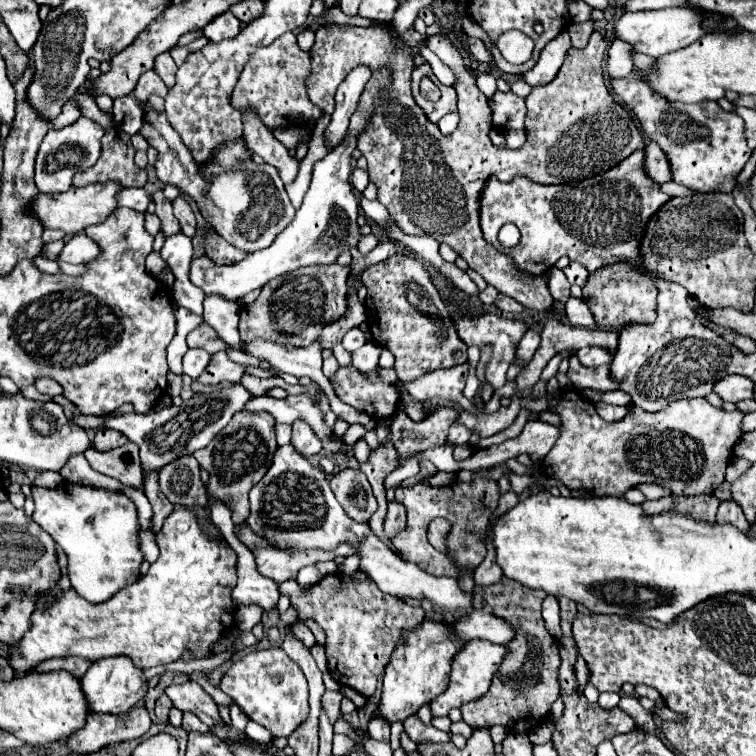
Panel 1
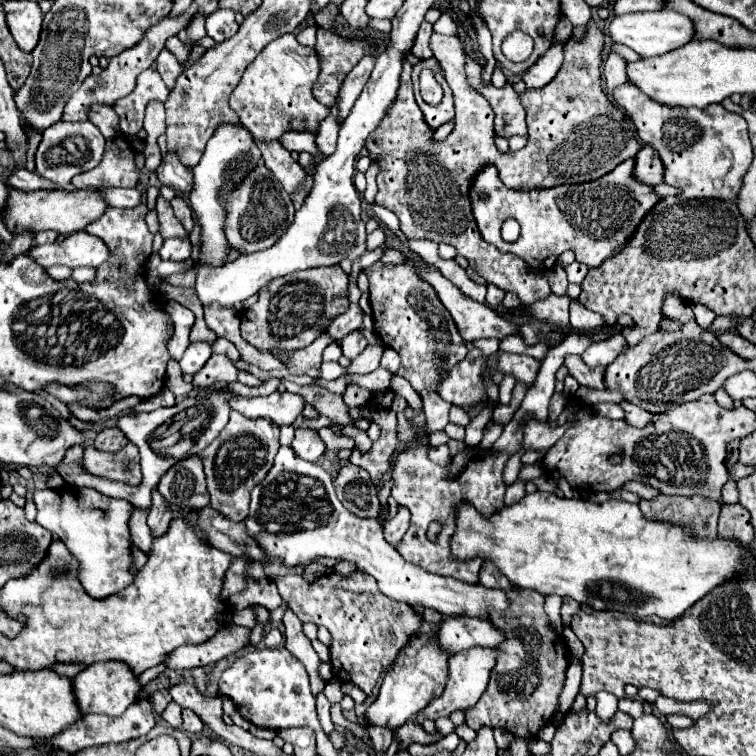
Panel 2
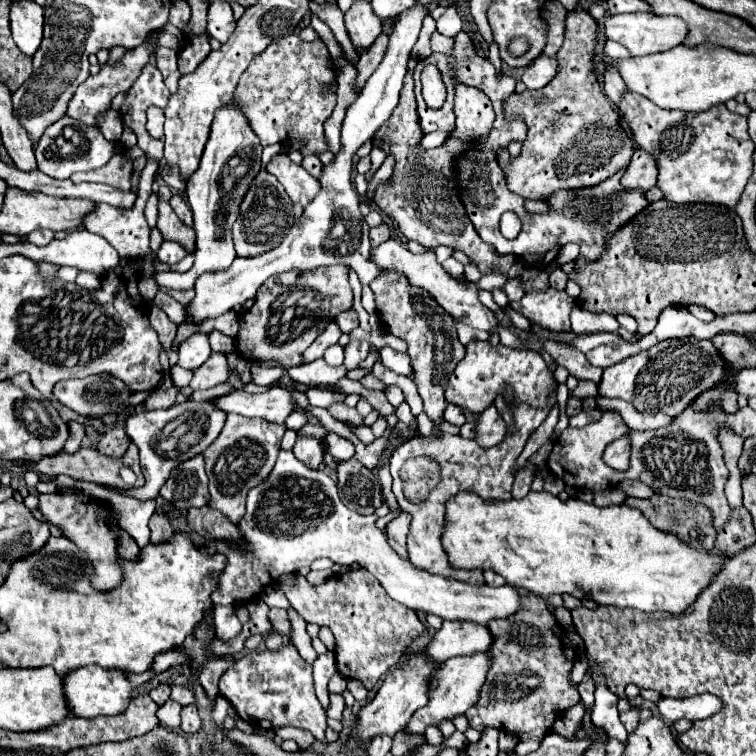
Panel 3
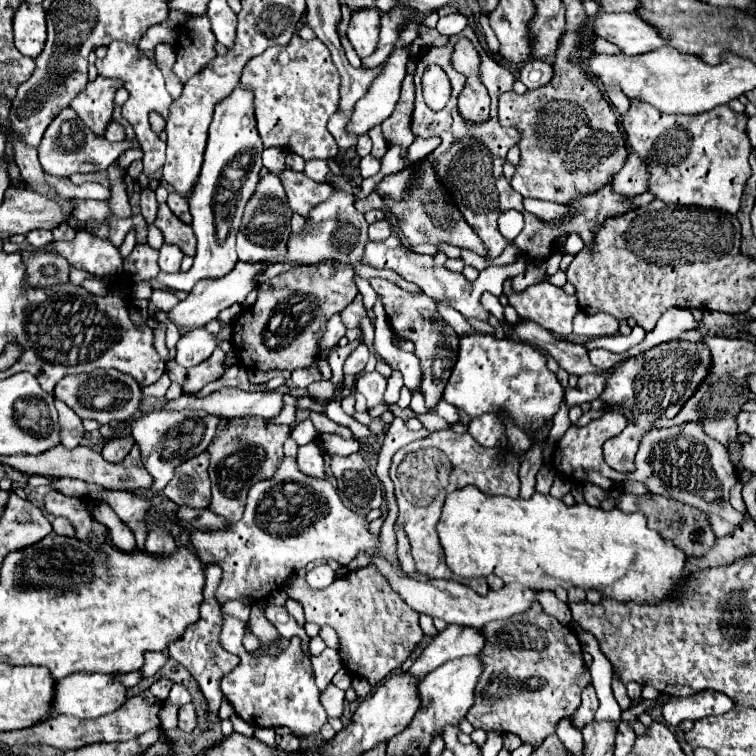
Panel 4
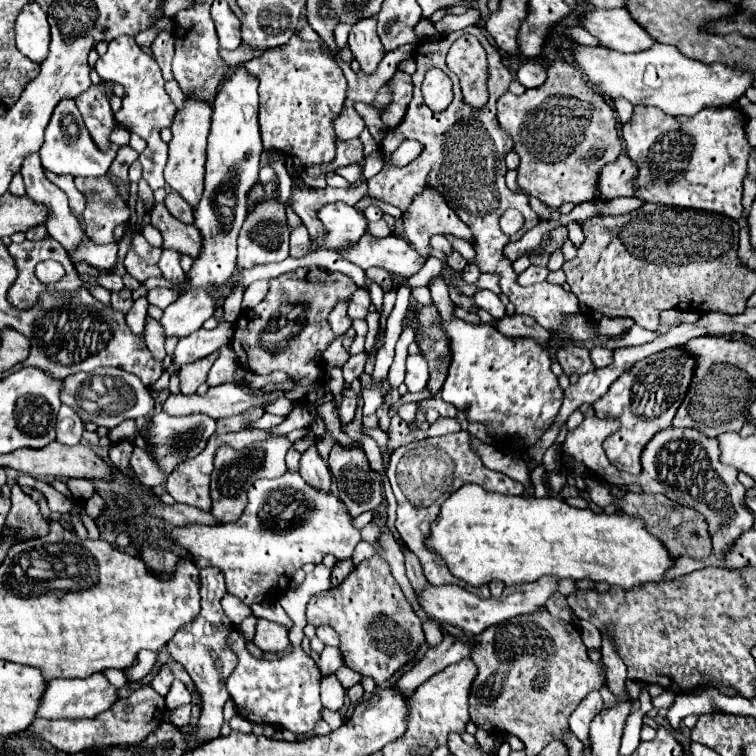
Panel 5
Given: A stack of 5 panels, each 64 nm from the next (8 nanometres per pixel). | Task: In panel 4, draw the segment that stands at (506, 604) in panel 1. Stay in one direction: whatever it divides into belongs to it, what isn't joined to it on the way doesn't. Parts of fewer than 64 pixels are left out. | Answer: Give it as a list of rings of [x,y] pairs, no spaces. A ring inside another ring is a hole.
[[[532,602],[532,608],[528,608],[528,612],[486,624],[484,636],[486,646],[478,654],[484,662],[484,672],[476,686],[476,702],[468,710],[466,720],[474,728],[480,728],[484,732],[512,732],[522,742],[538,748],[546,736],[556,732],[558,720],[572,714],[580,706],[580,692],[582,688],[590,686],[590,670],[584,666],[580,642],[568,626],[546,614],[540,602]]]

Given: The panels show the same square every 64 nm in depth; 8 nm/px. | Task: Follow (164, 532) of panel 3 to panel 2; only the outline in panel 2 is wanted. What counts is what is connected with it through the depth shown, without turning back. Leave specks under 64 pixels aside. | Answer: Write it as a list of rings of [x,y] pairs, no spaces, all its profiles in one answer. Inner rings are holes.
[[[152,492],[152,508],[148,514],[148,526],[152,530],[152,536],[158,538],[168,530],[170,520],[174,518],[168,500],[164,500],[164,496],[160,496],[160,492]]]

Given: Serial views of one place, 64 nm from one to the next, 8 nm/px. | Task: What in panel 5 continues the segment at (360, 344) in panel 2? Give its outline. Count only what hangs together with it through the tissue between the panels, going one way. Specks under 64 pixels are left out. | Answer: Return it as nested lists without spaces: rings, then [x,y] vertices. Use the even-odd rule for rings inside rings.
[[[360,352],[360,354],[356,354],[356,356],[350,356],[348,362],[342,366],[342,370],[344,370],[344,380],[346,380],[346,382],[352,382],[354,378],[358,378],[358,376],[364,372],[366,360],[368,360],[368,354],[366,354],[366,352]]]

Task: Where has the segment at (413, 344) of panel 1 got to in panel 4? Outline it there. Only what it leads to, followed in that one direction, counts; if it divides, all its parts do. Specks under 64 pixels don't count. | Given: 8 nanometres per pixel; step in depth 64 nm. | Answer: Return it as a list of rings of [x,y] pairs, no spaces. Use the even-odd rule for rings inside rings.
[[[372,278],[370,286],[374,288],[374,292],[378,294],[378,298],[384,304],[384,310],[388,314],[392,332],[396,336],[408,338],[410,342],[414,342],[414,354],[420,360],[420,368],[422,368],[422,382],[420,382],[420,392],[426,400],[426,408],[428,412],[434,412],[438,400],[442,398],[442,392],[446,388],[448,376],[452,372],[452,364],[456,364],[456,352],[458,352],[458,336],[452,330],[452,326],[448,326],[442,316],[438,314],[436,302],[426,296],[426,294],[418,294],[416,296],[416,306],[412,306],[414,298],[410,292],[402,290],[398,284],[390,282],[390,280],[382,280],[382,278]]]

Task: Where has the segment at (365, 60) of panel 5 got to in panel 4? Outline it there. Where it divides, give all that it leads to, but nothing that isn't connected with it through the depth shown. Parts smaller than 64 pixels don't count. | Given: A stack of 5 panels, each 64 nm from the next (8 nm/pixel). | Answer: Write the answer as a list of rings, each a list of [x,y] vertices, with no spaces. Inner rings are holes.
[[[360,8],[360,12],[352,12],[346,34],[360,58],[366,58],[374,52],[378,32],[380,32],[380,12],[376,8]]]

